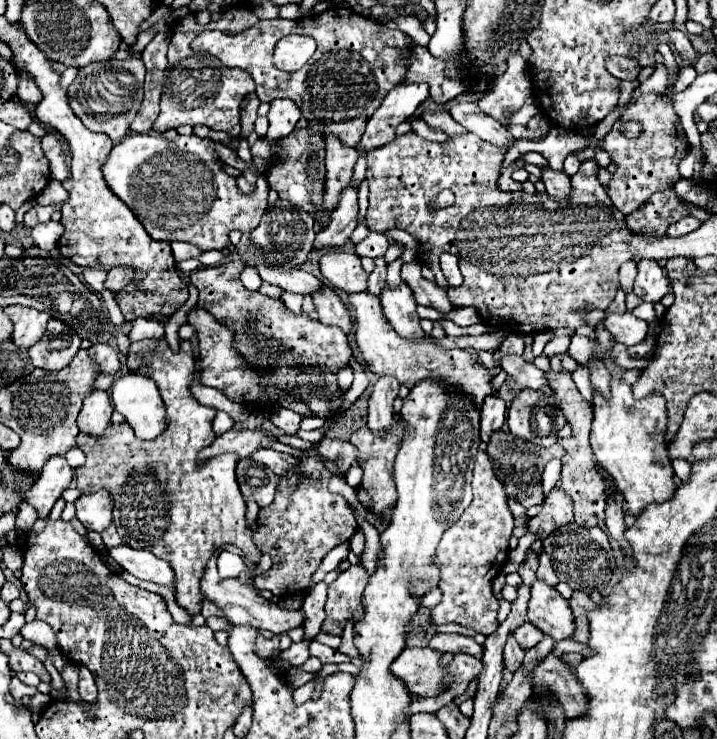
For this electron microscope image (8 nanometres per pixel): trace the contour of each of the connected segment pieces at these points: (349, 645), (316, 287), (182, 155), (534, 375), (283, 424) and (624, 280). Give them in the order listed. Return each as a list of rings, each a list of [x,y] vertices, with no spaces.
[[[349,619],[345,625],[345,629],[343,629],[343,635],[341,635],[341,647],[339,647],[339,651],[343,653],[343,655],[347,655],[347,657],[357,657],[357,647],[353,645],[353,627],[354,622],[352,619]]]
[[[255,263],[255,269],[259,271],[263,281],[269,281],[273,285],[279,285],[285,291],[299,293],[299,295],[313,295],[321,291],[325,285],[307,271],[289,271],[289,267],[261,267],[261,263]]]
[[[127,135],[119,145],[115,145],[109,153],[109,159],[103,167],[103,175],[107,179],[109,189],[133,211],[133,215],[143,223],[145,231],[149,233],[151,239],[155,241],[185,241],[201,251],[223,251],[229,245],[229,233],[231,231],[253,231],[261,215],[267,207],[267,193],[269,185],[263,179],[257,181],[257,189],[247,195],[237,187],[235,177],[227,175],[223,171],[223,163],[219,155],[215,153],[213,141],[211,139],[199,139],[195,135],[179,135],[175,141],[167,141],[161,135]]]
[[[507,355],[501,361],[501,367],[517,381],[519,387],[531,387],[535,391],[547,387],[547,377],[541,369],[537,369],[535,365],[523,361],[523,357],[517,355]]]
[[[275,409],[275,413],[269,417],[283,433],[287,435],[295,435],[299,431],[299,423],[301,423],[301,417],[293,411],[285,411],[285,409]]]
[[[627,261],[627,263],[623,263],[621,269],[619,269],[619,283],[621,283],[621,289],[623,289],[625,293],[629,293],[631,287],[633,287],[633,279],[635,279],[635,275],[637,275],[637,267],[635,267],[635,265],[637,265],[635,261]]]

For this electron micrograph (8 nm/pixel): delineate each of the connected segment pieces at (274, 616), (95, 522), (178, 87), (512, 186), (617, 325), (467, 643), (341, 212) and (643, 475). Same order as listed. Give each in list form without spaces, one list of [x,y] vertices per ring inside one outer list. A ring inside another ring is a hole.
[[[215,551],[207,569],[205,569],[205,575],[201,579],[201,591],[207,599],[211,599],[213,603],[217,603],[223,611],[225,611],[225,617],[235,623],[235,625],[249,625],[253,629],[267,629],[275,635],[279,633],[285,633],[289,629],[295,629],[295,627],[303,627],[303,621],[305,621],[305,615],[303,611],[287,611],[287,609],[281,609],[279,605],[263,599],[257,595],[257,591],[253,587],[247,585],[247,579],[245,577],[237,577],[237,579],[221,579],[219,573],[217,573],[217,556],[219,551]]]
[[[105,491],[79,497],[75,501],[77,507],[77,519],[83,523],[87,531],[103,531],[111,523],[111,499],[107,497]]]
[[[187,13],[177,23],[171,25],[171,41],[167,51],[167,77],[161,93],[161,111],[153,123],[153,131],[163,133],[167,129],[175,129],[179,125],[205,125],[213,131],[227,131],[233,137],[239,137],[239,105],[243,97],[255,91],[255,83],[251,75],[243,69],[229,69],[209,53],[195,53],[189,43],[197,35],[191,29],[205,29],[197,23],[193,13]],[[187,101],[197,101],[195,109]]]
[[[509,165],[509,167],[507,167],[507,171],[499,177],[497,185],[501,187],[501,191],[521,191],[521,189],[523,189],[523,187],[521,187],[521,183],[517,183],[517,181],[513,181],[513,179],[511,179],[511,173],[513,173],[513,165]]]
[[[611,313],[603,319],[603,323],[615,341],[623,345],[637,345],[647,337],[647,321],[637,319],[631,313]]]
[[[439,633],[433,643],[437,641],[437,645],[441,643],[439,651],[443,653],[469,653],[477,659],[481,659],[483,655],[483,647],[477,645],[477,641],[473,637],[465,637],[465,635],[457,635],[457,633],[451,633],[451,635],[443,635]]]
[[[347,187],[341,193],[339,207],[331,213],[331,223],[317,233],[313,249],[343,247],[349,241],[355,227],[357,227],[357,191],[353,187]]]
[[[611,379],[611,399],[605,401],[603,395],[595,395],[595,417],[591,427],[591,449],[595,453],[597,463],[609,473],[615,481],[615,487],[625,497],[627,515],[637,517],[647,505],[663,503],[675,493],[675,475],[671,467],[671,459],[667,457],[667,441],[665,441],[665,427],[667,427],[667,407],[663,395],[647,395],[645,399],[633,399],[631,385],[623,383],[623,379]]]

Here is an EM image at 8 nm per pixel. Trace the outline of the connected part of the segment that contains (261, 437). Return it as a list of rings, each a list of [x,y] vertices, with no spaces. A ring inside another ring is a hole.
[[[257,429],[257,431],[227,431],[223,437],[217,437],[209,447],[205,447],[199,453],[197,463],[205,463],[211,457],[217,457],[221,453],[231,453],[231,451],[239,459],[245,459],[261,447],[273,447],[273,450],[285,452],[297,458],[300,458],[302,453],[300,450],[279,443],[277,439],[269,437],[263,429]]]

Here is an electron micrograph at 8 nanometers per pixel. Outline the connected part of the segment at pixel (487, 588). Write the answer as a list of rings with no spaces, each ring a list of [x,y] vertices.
[[[485,453],[477,455],[471,487],[471,507],[467,507],[463,517],[445,531],[437,547],[437,555],[433,559],[441,569],[439,589],[443,593],[443,601],[433,607],[431,617],[435,625],[457,623],[471,627],[483,635],[489,635],[499,627],[499,601],[491,591],[491,581],[503,569],[503,563],[507,559],[509,537],[513,531],[513,515],[507,507],[505,485],[495,477],[493,465],[489,463]]]

